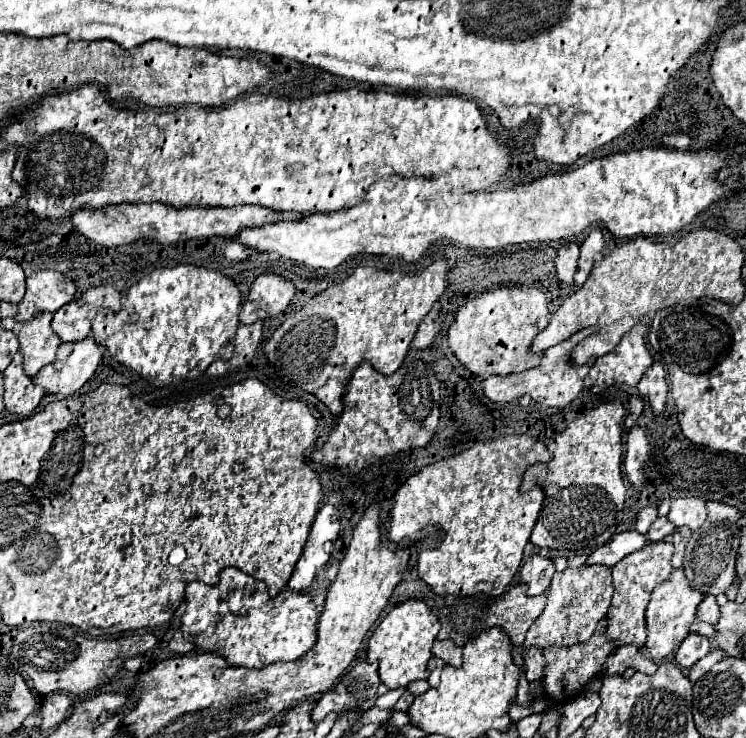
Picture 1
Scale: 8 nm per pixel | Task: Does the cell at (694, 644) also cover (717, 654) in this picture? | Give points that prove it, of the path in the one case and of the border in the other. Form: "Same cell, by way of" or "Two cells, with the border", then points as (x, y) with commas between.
Two cells, with the border (687, 670), (690, 669), (695, 663), (697, 663), (699, 659), (705, 657), (705, 655), (707, 655), (707, 653), (709, 653), (709, 651), (714, 646)

